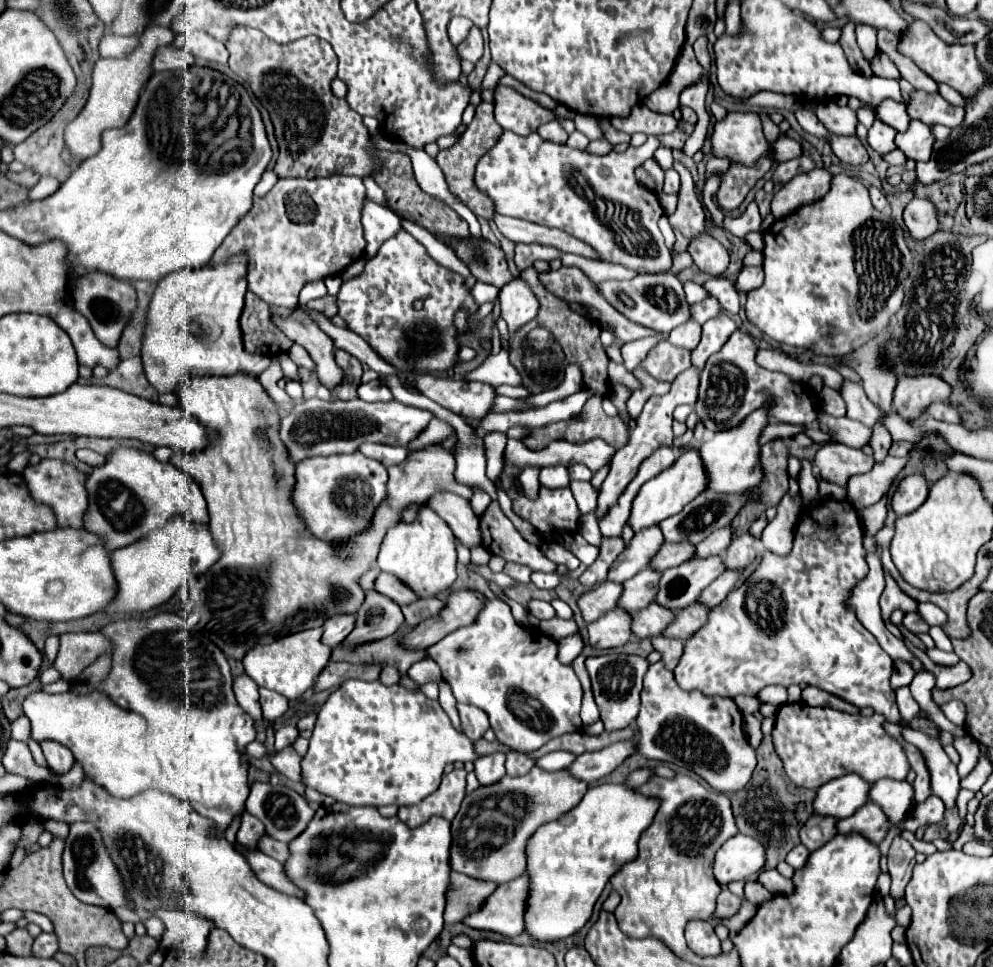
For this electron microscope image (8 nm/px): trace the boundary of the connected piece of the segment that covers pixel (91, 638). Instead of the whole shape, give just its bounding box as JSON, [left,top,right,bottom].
[54,633,110,681]

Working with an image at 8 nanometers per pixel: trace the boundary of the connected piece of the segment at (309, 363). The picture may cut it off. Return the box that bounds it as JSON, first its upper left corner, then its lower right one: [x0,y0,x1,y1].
[288,345,316,371]

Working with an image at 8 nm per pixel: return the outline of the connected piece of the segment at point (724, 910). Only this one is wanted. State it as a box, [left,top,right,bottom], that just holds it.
[714,889,742,919]

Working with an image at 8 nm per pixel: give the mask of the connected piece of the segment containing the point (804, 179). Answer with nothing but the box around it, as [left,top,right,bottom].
[772,167,832,219]

